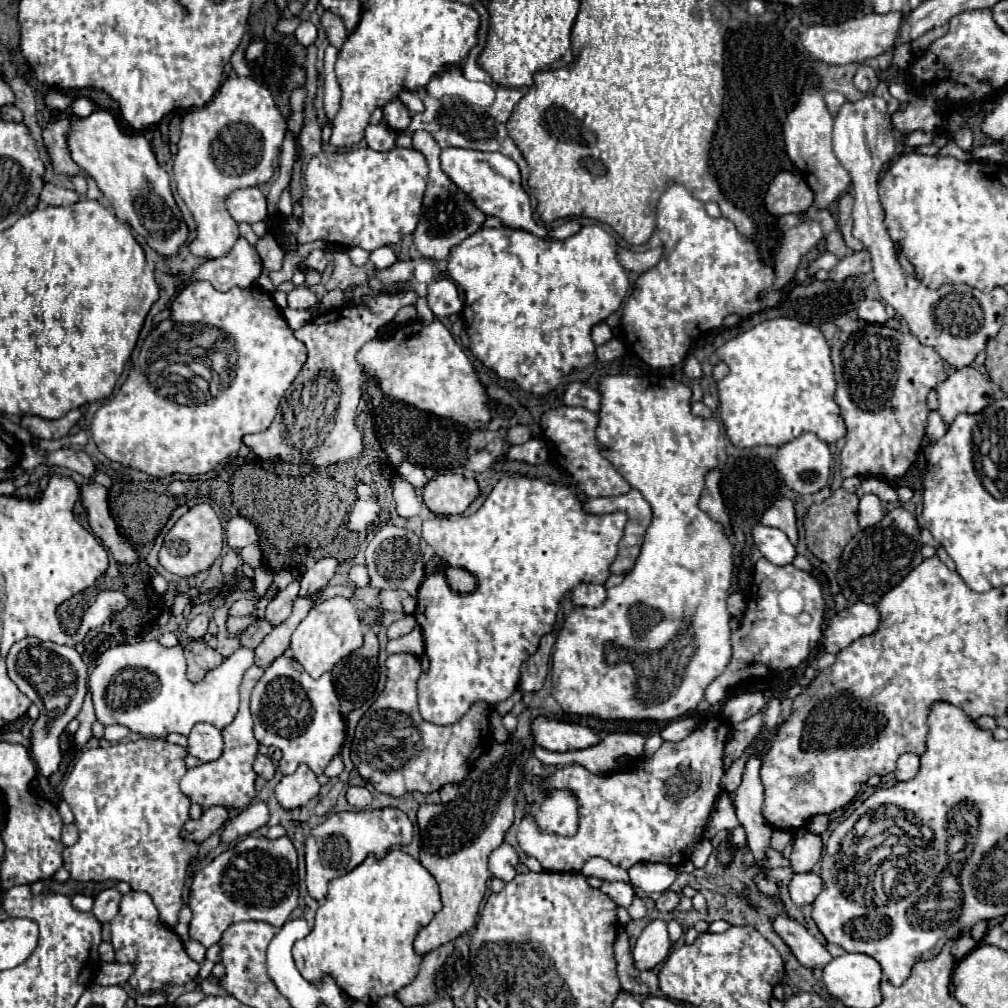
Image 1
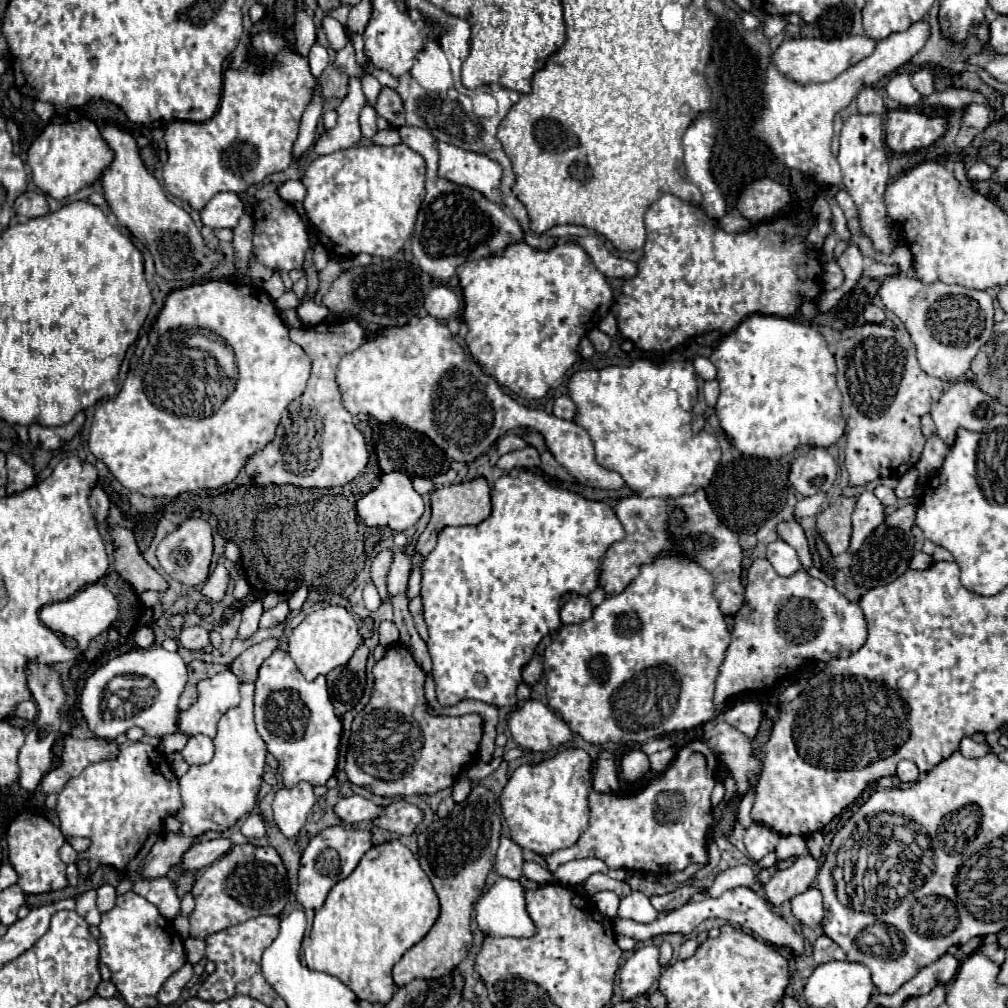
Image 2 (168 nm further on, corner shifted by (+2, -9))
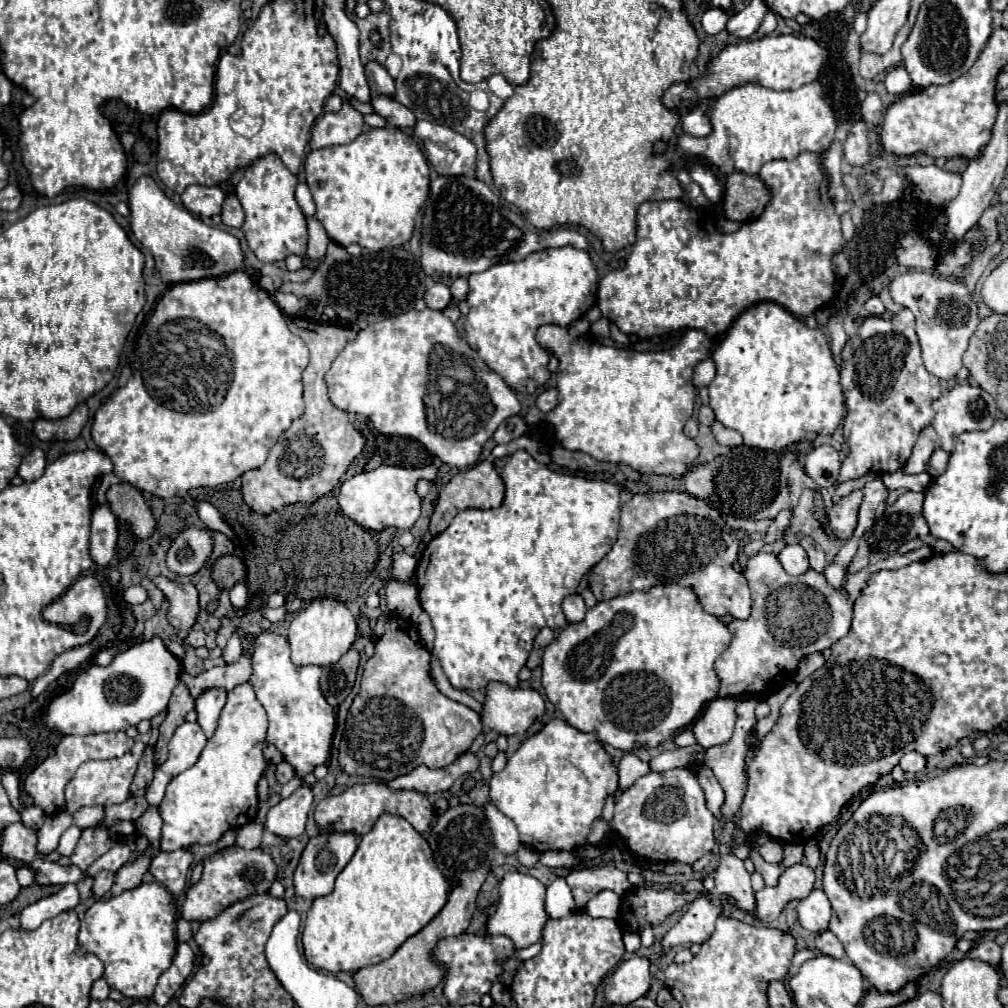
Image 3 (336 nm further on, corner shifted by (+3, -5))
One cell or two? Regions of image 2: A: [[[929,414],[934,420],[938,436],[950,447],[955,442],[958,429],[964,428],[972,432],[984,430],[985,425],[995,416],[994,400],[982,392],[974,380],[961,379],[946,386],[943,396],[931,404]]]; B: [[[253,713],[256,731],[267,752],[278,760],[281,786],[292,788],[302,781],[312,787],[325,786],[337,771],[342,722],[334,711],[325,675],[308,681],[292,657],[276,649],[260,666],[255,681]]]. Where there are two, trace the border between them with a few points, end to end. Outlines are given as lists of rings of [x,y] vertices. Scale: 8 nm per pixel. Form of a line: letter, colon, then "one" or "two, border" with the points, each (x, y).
A: one
B: one

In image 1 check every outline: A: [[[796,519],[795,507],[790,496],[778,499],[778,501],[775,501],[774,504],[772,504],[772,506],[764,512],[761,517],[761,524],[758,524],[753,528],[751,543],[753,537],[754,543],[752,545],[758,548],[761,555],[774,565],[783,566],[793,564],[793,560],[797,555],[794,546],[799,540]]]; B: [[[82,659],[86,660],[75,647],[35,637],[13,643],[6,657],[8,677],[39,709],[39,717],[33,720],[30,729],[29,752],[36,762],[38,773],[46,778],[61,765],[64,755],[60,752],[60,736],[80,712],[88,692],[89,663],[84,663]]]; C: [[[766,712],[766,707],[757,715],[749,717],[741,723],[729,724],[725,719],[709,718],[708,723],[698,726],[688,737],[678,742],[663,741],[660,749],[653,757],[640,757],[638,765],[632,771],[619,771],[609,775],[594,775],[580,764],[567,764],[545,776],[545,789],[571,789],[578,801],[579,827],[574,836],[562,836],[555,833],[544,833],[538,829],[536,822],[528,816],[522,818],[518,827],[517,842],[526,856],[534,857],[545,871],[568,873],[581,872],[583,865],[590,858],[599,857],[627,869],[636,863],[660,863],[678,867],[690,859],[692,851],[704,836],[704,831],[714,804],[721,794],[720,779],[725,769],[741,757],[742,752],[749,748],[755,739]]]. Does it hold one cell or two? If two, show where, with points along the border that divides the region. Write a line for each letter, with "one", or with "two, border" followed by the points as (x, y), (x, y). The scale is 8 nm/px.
A: two, border (761, 524), (779, 528), (794, 545)
B: one
C: two, border (732, 725), (730, 727), (730, 736), (725, 742), (723, 750), (722, 761), (725, 768)

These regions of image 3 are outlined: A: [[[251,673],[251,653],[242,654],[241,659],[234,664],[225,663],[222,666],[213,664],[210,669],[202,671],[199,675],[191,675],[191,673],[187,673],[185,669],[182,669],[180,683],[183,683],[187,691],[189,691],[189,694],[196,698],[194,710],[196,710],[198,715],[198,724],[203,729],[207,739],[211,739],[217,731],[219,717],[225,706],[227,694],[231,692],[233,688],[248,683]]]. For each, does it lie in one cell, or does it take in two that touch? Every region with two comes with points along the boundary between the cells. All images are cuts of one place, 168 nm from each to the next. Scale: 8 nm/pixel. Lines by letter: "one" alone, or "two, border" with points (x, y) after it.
A: two, border (228, 692), (223, 688), (212, 687), (206, 689), (196, 698)

